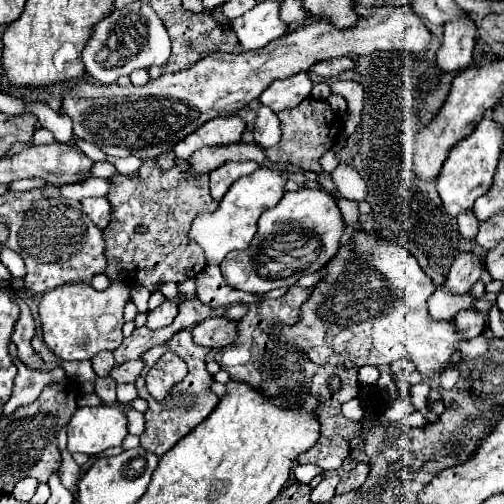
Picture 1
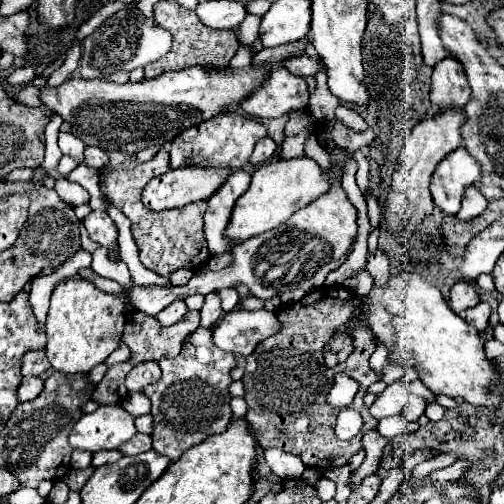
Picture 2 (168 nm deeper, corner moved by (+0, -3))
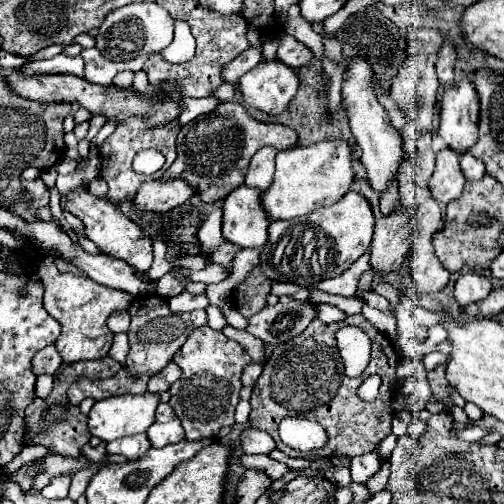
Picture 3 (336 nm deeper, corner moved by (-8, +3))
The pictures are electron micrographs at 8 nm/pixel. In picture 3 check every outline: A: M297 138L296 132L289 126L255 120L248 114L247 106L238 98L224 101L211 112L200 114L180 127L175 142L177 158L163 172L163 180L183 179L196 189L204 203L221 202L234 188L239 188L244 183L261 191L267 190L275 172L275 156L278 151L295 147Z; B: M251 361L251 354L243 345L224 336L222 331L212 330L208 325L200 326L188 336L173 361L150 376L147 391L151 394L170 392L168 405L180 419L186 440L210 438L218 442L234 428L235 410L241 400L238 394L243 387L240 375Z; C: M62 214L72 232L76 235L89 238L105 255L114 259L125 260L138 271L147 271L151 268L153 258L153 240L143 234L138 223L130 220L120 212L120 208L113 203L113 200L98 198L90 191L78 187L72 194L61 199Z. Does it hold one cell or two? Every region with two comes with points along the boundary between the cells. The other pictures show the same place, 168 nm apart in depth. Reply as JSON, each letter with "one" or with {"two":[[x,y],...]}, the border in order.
{"A":{"two":[[279,150],[272,145],[264,145],[249,160],[245,171],[245,182]]},"B":{"two":[[173,360],[180,368],[181,373],[169,386],[168,390]]},"C":{"two":[[62,207],[66,207],[81,221],[87,237]]}}

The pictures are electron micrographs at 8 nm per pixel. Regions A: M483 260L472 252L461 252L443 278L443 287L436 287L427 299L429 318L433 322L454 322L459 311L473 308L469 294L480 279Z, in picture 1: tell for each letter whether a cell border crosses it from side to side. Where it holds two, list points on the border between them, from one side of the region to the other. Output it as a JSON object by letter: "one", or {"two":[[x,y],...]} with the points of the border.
{"A":{"two":[[442,288],[458,295],[468,294]]}}

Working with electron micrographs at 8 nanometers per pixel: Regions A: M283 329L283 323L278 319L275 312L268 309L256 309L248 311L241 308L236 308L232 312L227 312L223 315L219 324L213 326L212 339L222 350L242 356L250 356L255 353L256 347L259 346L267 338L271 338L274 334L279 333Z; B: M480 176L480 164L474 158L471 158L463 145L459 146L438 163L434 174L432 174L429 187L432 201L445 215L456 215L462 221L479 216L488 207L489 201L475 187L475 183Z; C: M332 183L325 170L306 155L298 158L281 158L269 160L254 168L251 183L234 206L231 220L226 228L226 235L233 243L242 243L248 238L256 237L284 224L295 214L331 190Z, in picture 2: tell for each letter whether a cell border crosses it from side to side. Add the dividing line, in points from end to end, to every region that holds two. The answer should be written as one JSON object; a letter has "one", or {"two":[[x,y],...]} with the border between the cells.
{"A":"one","B":{"two":[[474,185],[471,184],[462,193],[460,206],[455,214]]},"C":"one"}

